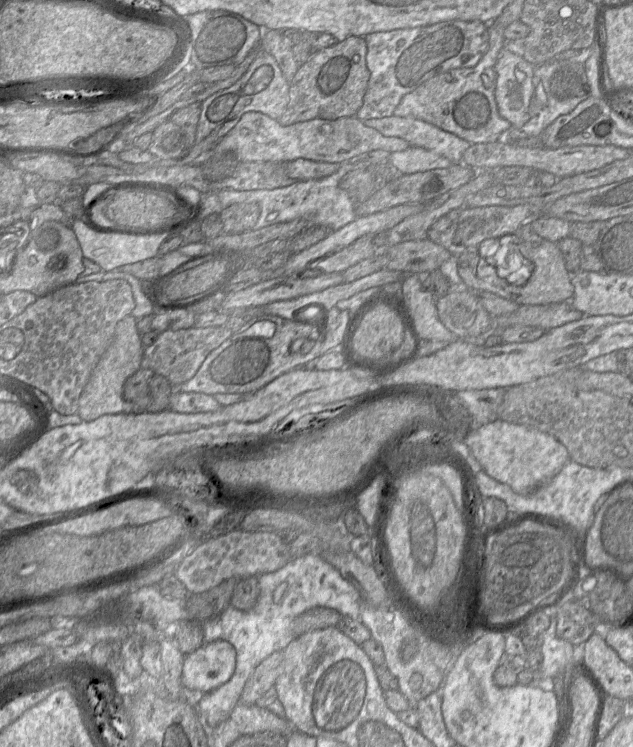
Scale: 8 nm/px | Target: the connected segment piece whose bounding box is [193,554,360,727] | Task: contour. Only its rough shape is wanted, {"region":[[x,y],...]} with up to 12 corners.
{"region":[[319,554],[258,576],[249,611],[200,622],[236,653],[231,678],[193,707],[228,720],[254,668],[314,607],[360,618],[359,591]]}

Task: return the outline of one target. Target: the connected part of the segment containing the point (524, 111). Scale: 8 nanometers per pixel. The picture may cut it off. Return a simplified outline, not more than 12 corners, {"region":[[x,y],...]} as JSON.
{"region":[[502,48],[498,112],[513,128],[530,118],[535,66]]}

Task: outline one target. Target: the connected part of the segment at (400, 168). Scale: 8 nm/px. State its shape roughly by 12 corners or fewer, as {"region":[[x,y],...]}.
{"region":[[409,147],[390,153],[397,174],[447,168],[451,161],[430,150]]}

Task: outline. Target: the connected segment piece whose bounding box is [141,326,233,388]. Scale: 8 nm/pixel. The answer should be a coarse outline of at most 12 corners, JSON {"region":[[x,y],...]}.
{"region":[[225,326],[165,330],[141,368],[179,388],[232,334]]}

